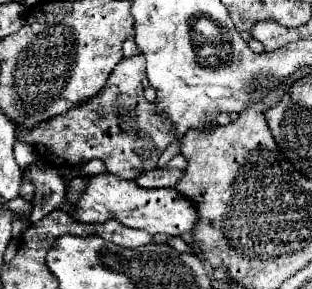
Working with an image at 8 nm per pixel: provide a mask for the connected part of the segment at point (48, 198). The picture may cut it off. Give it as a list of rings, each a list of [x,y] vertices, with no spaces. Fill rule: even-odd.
[[[32,166],[30,172],[26,174],[28,180],[32,180],[36,184],[36,194],[32,200],[32,214],[30,214],[30,222],[38,222],[40,218],[44,218],[46,214],[58,210],[58,206],[64,202],[64,192],[66,192],[66,182],[58,176],[56,168],[44,166]]]

